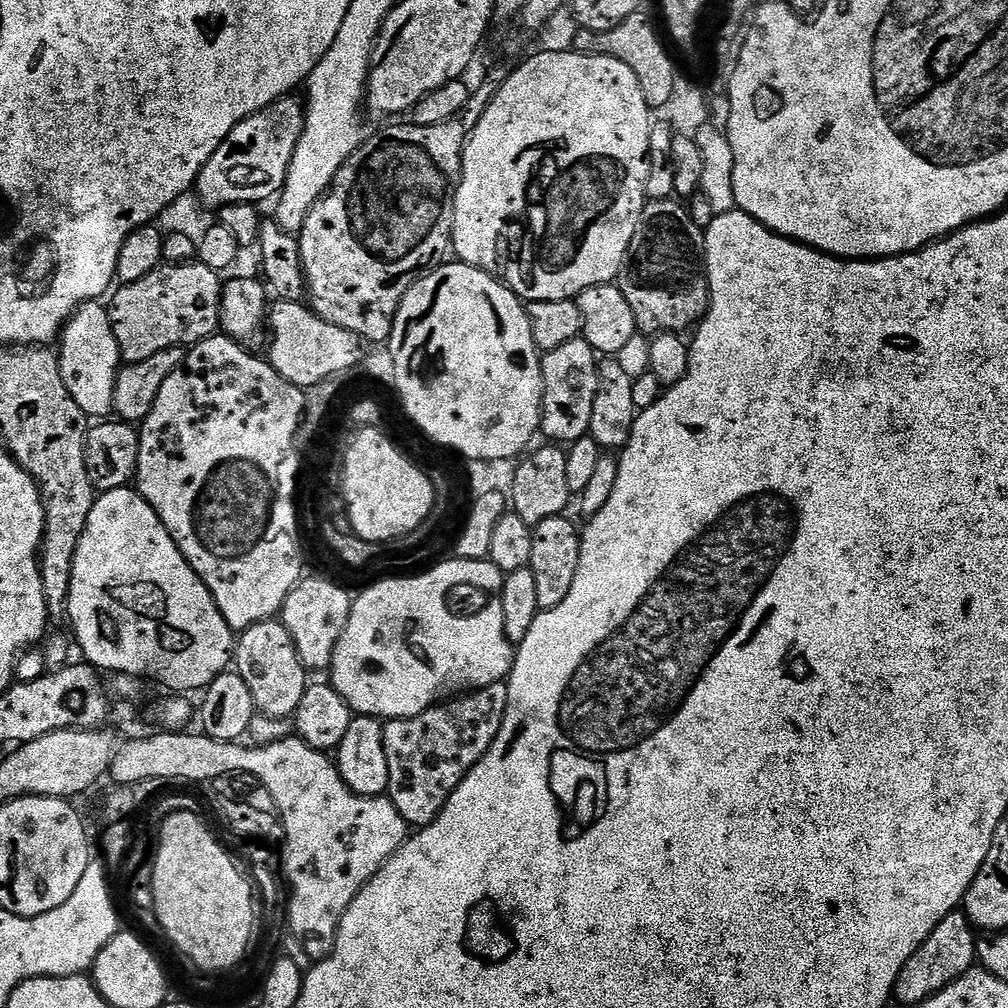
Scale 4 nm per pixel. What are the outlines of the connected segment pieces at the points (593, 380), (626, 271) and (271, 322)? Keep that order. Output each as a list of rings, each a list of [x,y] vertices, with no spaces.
[[[581,338],[565,342],[558,350],[543,353],[540,361],[542,378],[544,379],[544,401],[540,411],[540,432],[548,435],[549,441],[560,446],[571,446],[575,440],[590,433],[590,414],[594,414],[594,398],[598,394],[598,353]]]
[[[649,199],[644,205],[634,238],[630,238],[630,250],[620,267],[620,275],[614,283],[622,290],[630,310],[634,310],[634,322],[643,335],[651,338],[661,332],[687,333],[695,329],[708,312],[708,270],[704,266],[701,245],[704,232],[695,225],[689,216],[689,209],[679,199]]]
[[[277,299],[266,316],[266,332],[272,335],[266,359],[294,386],[308,389],[340,371],[352,372],[361,363],[362,340],[342,326],[334,326],[313,312],[307,303]]]

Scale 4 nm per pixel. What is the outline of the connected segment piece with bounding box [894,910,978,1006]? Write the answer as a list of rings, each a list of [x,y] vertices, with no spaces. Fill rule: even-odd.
[[[963,910],[946,914],[946,918],[942,918],[942,922],[938,922],[938,926],[934,926],[930,938],[926,938],[926,942],[922,942],[922,946],[918,946],[918,950],[914,950],[914,954],[908,959],[906,966],[902,966],[894,989],[895,1003],[919,1006],[922,1001],[937,996],[946,986],[950,986],[958,978],[973,971],[974,965],[977,963],[977,939],[977,929],[973,928],[972,923],[968,920],[968,915]]]

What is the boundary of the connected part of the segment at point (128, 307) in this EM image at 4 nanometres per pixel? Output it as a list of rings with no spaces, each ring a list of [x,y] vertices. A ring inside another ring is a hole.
[[[164,262],[150,274],[146,274],[144,278],[138,278],[136,284],[117,287],[111,293],[111,296],[113,295],[112,304],[107,305],[107,310],[114,330],[114,338],[118,338],[121,361],[124,364],[146,362],[146,358],[154,358],[154,354],[167,348],[191,346],[205,340],[207,336],[217,335],[220,328],[221,291],[221,273],[210,270],[199,262],[186,264]]]

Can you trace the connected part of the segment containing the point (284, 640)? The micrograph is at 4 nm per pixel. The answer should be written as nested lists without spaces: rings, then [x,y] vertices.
[[[276,618],[258,622],[239,633],[234,644],[234,670],[250,686],[257,713],[270,719],[295,717],[298,702],[302,702],[302,694],[310,683],[309,673],[298,658],[294,638],[290,638],[286,626]]]

